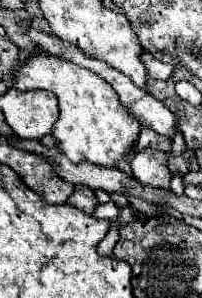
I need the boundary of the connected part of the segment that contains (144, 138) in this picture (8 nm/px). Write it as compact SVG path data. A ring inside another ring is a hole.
M142 127L140 129L140 137L136 141L136 149L134 151L140 151L140 149L156 149L156 151L164 151L164 153L170 153L170 147L172 147L172 139L164 137L164 135L158 135L154 133L152 129L146 129Z

